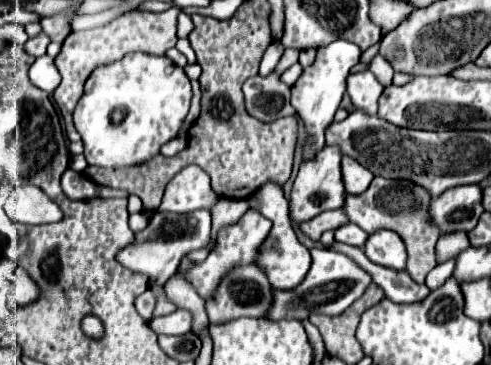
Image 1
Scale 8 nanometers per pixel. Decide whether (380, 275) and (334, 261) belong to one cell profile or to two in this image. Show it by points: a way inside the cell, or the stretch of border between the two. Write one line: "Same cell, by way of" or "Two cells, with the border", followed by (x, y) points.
Two cells, with the border (327, 247), (342, 252), (343, 254), (348, 254), (350, 257), (353, 257), (354, 261), (357, 262), (359, 266), (362, 266), (372, 276), (373, 283)

